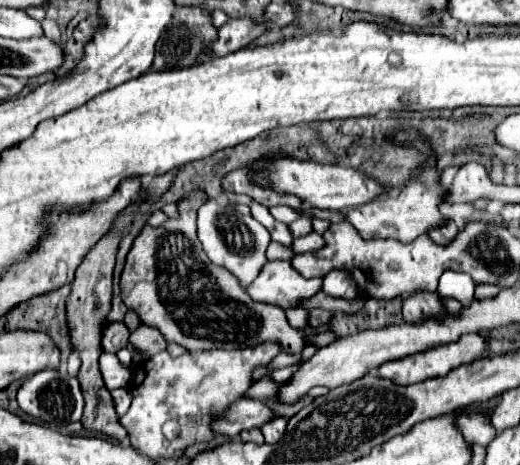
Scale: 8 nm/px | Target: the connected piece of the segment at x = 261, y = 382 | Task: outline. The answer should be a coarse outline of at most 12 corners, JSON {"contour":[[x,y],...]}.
{"contour":[[259,378],[245,398],[267,400],[273,396],[275,384],[271,378]]}

